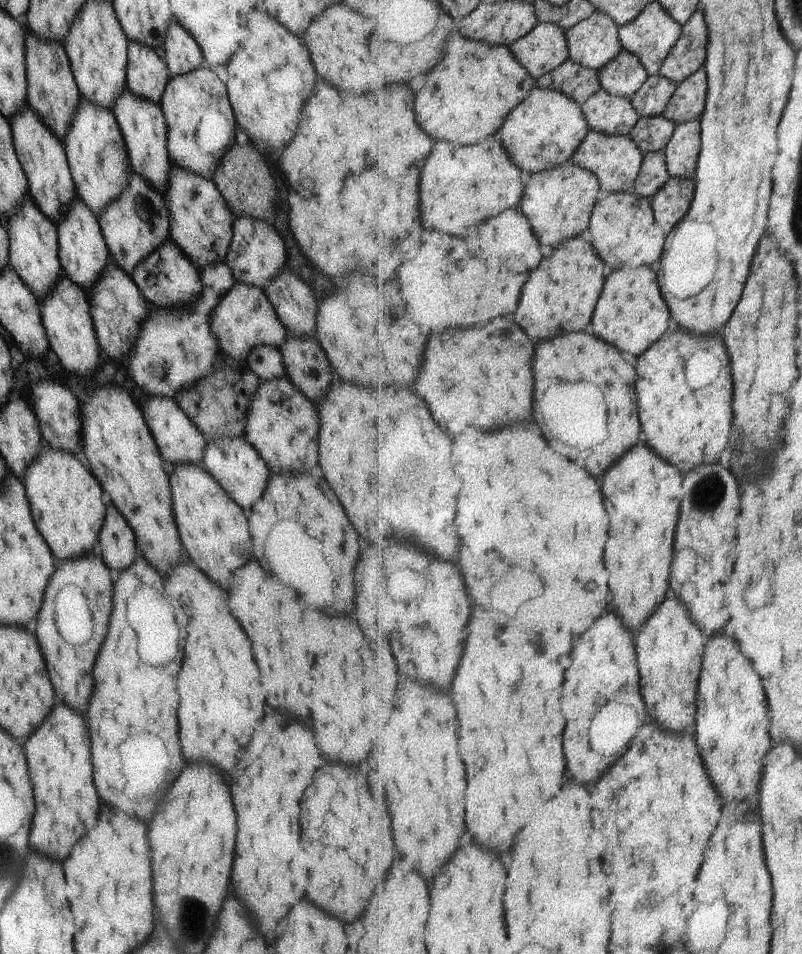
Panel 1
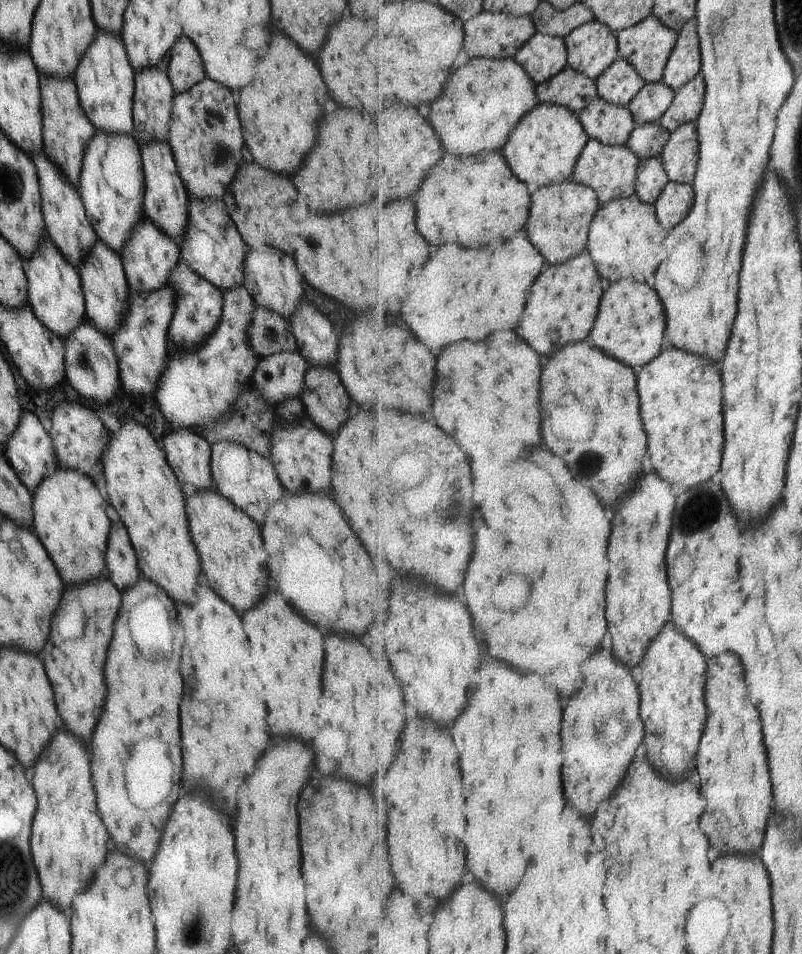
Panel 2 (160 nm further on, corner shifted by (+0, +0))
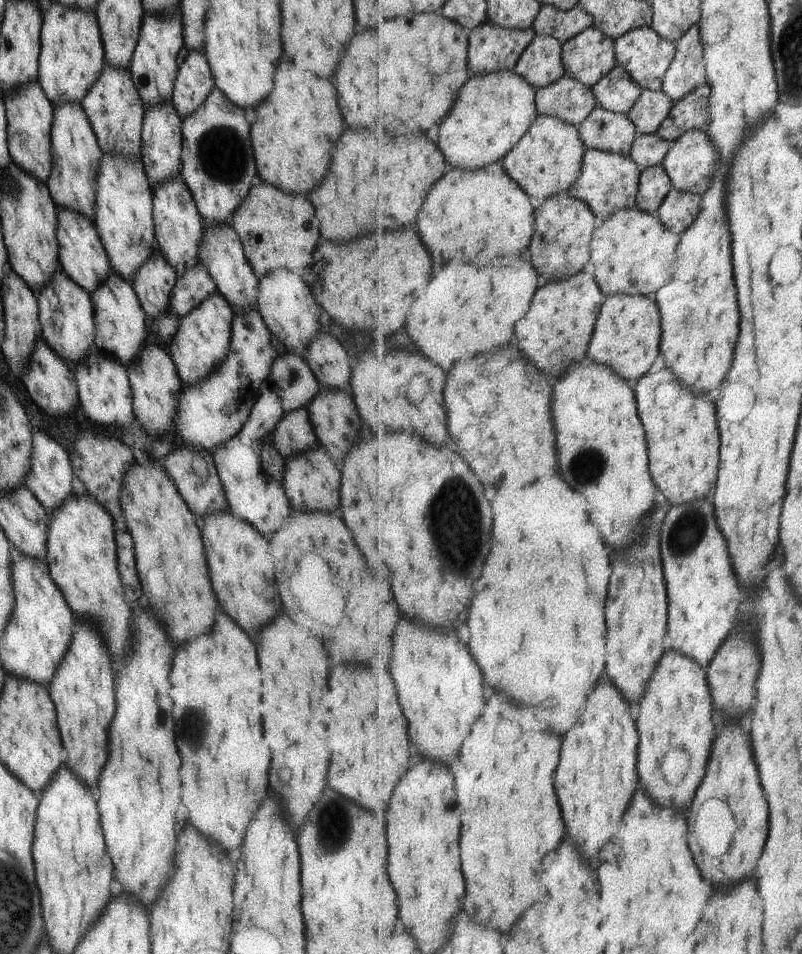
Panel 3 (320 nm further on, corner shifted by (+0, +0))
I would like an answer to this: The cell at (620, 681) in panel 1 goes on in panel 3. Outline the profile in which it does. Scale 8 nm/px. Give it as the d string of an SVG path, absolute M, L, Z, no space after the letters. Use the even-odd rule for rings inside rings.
M611 682L597 686L597 692L589 698L585 716L581 716L581 724L565 734L563 760L557 768L557 794L567 832L587 860L599 860L605 844L617 834L619 822L637 792L637 748L639 732L629 704Z

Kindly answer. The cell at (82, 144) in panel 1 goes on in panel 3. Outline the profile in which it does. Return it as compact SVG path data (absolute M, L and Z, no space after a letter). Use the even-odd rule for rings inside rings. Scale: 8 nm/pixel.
M102 153L96 174L92 223L105 249L111 270L124 281L131 281L137 269L149 258L152 248L155 247L152 186L145 176L139 157L127 159Z

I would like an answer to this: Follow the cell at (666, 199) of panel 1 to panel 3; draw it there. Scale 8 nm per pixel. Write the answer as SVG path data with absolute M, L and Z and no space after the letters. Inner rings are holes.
M673 188L660 206L657 217L674 233L681 234L696 222L701 210L701 195Z

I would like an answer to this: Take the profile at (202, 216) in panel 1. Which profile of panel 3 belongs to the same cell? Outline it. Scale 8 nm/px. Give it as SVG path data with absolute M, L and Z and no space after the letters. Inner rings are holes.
M223 223L215 226L215 228L205 229L197 254L198 264L207 269L211 280L214 282L216 292L229 303L234 314L243 313L252 307L255 307L256 310L259 278L254 274L244 257L238 236L230 224Z

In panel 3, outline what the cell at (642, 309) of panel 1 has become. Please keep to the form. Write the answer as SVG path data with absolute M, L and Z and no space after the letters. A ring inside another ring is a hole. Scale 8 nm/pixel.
M609 296L601 310L593 344L589 346L589 358L597 364L605 364L619 372L625 380L639 380L645 376L659 358L661 344L661 312L657 304L647 296Z

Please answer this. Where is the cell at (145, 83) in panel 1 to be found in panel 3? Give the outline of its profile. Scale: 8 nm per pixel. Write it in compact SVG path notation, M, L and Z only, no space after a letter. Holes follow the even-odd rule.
M170 101L147 107L145 105L144 115L141 123L140 156L145 176L151 186L157 183L165 183L175 175L179 175L181 168L180 148L182 134L180 131L180 116L176 113Z

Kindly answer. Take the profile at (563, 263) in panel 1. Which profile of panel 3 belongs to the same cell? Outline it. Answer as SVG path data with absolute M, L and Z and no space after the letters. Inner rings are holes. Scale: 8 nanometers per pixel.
M581 272L581 276L573 276L571 280L565 282L555 281L543 286L543 290L537 290L529 314L515 328L521 352L539 368L549 370L545 374L561 378L563 374L567 374L565 370L571 364L581 362L587 356L593 328L605 300L607 296L597 286L595 276L587 272ZM555 350L561 350L565 354L565 362L555 362Z

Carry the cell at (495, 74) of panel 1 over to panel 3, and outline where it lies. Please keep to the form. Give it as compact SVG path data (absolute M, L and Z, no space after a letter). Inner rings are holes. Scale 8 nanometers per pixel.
M495 71L469 79L469 84L461 88L457 108L439 126L439 148L445 152L451 167L478 171L501 162L538 119L536 94L534 86L515 71Z

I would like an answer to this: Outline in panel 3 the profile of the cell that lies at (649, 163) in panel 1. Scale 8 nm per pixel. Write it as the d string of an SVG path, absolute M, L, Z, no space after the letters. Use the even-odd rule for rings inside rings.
M662 164L644 169L640 177L637 207L652 215L657 214L660 206L674 188L671 177Z

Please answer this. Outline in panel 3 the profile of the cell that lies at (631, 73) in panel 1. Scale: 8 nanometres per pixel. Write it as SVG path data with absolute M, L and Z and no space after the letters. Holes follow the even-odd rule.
M619 64L593 90L599 107L622 115L632 111L644 91Z

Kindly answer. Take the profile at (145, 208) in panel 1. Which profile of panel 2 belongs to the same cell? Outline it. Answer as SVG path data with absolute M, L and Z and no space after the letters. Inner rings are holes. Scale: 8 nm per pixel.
M141 213L140 220L132 227L128 242L124 244L124 248L117 256L120 256L129 290L138 293L149 292L163 287L168 282L172 268L181 260L178 244L155 227Z

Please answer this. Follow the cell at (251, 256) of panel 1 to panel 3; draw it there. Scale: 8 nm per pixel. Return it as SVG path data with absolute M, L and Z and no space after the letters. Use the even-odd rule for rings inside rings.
M279 269L267 276L259 276L256 311L261 315L265 326L270 330L272 336L277 337L286 349L285 353L297 355L301 358L306 356L306 347L309 341L321 328L319 326L319 310L317 308L319 306L317 306L317 301L314 299L314 294L301 276L283 269Z

